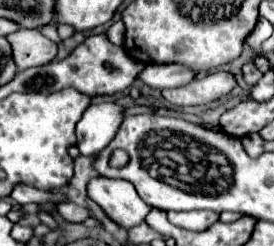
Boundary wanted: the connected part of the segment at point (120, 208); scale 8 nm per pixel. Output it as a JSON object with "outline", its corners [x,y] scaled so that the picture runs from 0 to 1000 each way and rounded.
{"outline":[[[343,715],[321,740],[321,797],[438,919],[482,927],[526,894],[547,837],[518,821],[489,748],[438,724]]]}

